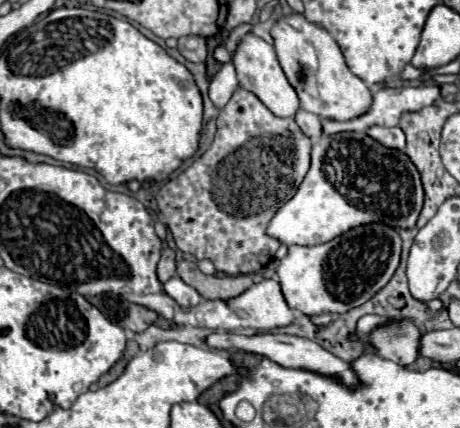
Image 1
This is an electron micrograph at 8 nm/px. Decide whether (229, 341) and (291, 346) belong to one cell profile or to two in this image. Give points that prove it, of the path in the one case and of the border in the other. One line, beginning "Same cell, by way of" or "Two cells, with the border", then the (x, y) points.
Same cell, by way of (244, 343)

